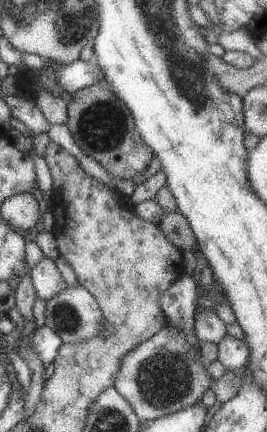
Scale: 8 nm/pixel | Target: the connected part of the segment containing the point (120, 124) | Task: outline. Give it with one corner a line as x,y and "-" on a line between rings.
93,84
75,90
69,103
66,103
66,126
72,135
74,143
81,148
85,155
89,155
103,167
104,171
110,173
113,178
120,180
132,180
135,175
142,173
153,157
149,146
141,139
134,125
134,119
129,108
108,89
105,84

